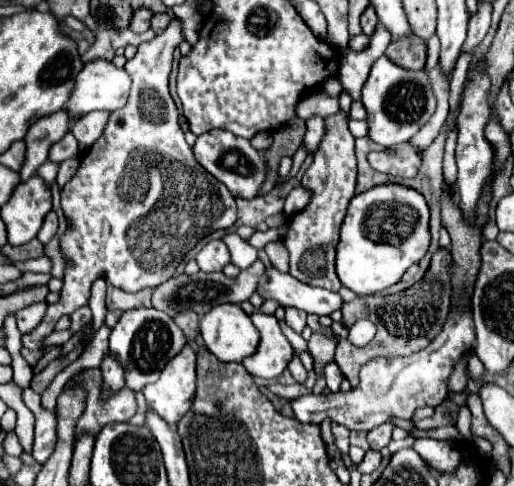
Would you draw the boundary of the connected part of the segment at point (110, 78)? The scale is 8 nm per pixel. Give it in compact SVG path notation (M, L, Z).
M94 60L84 64L82 72L78 74L78 82L70 102L66 102L66 110L70 116L92 112L92 110L106 110L114 112L124 108L128 102L130 90L130 76L126 70L116 68L108 60Z

